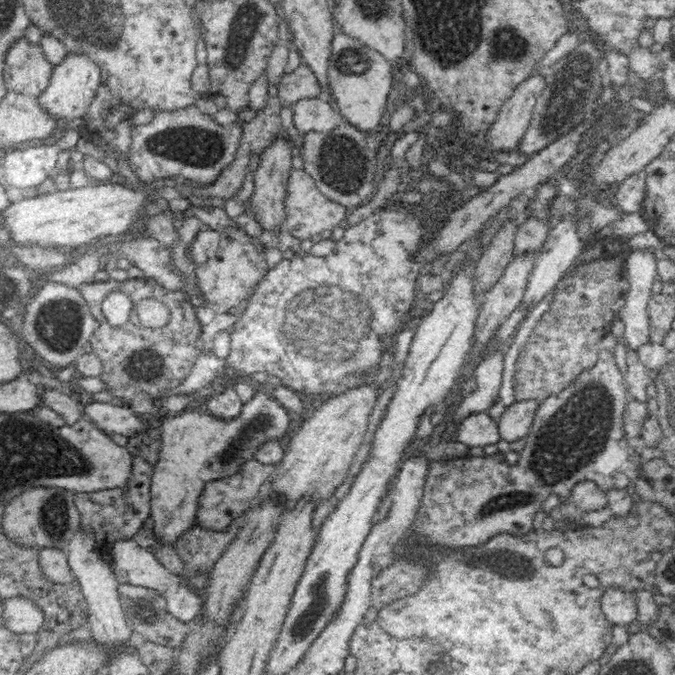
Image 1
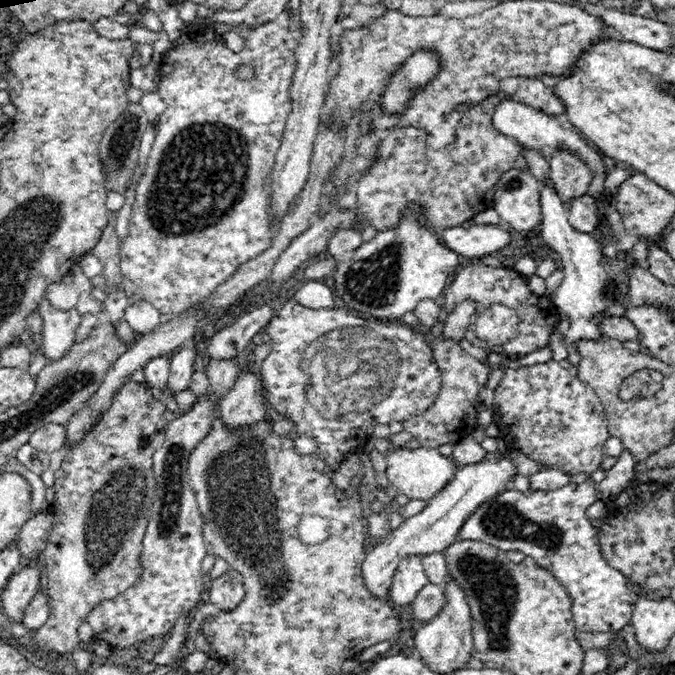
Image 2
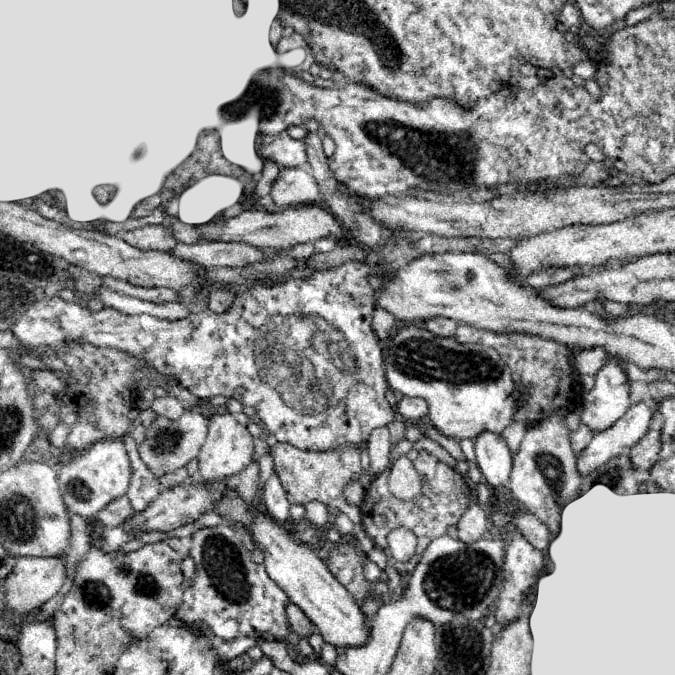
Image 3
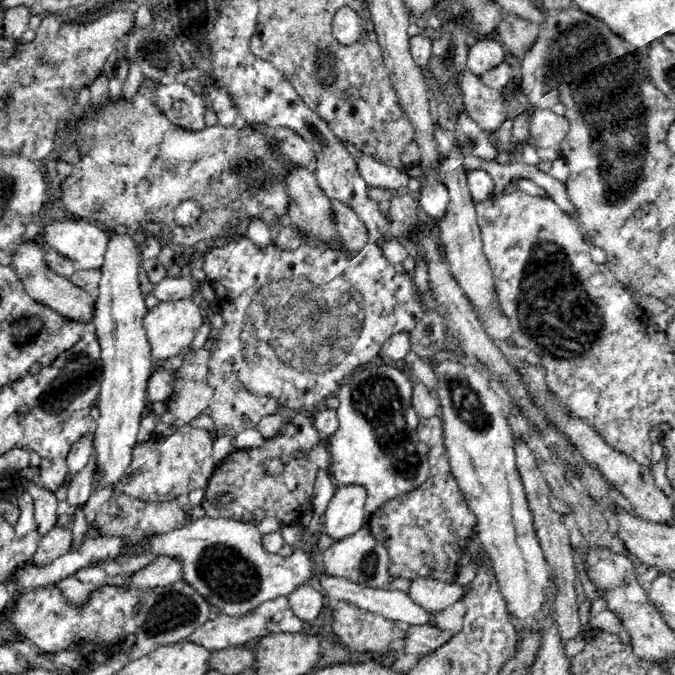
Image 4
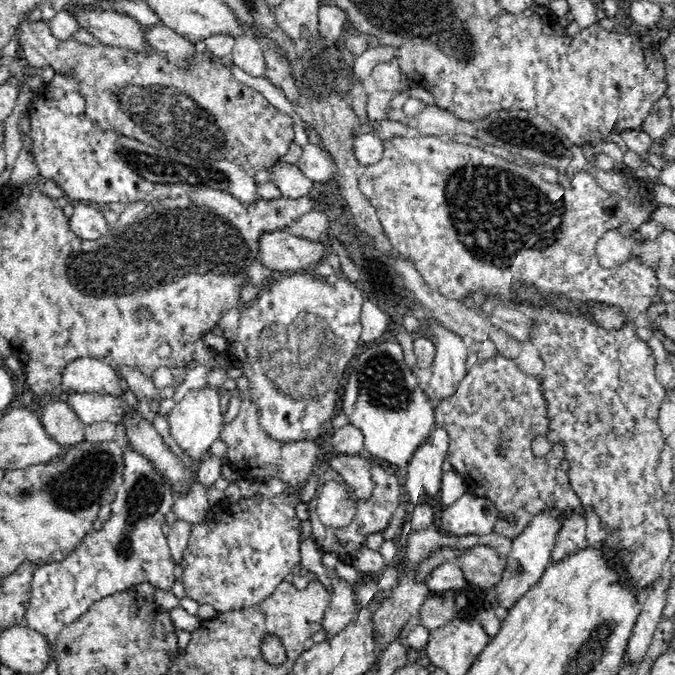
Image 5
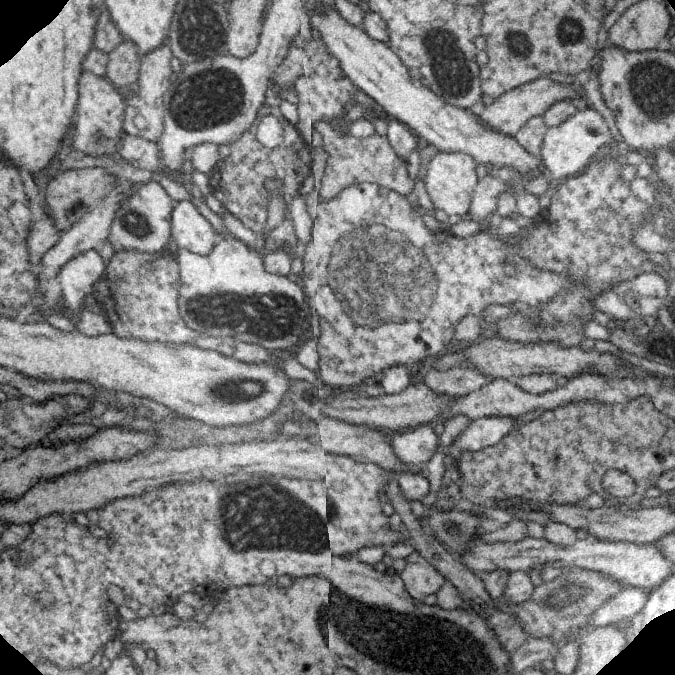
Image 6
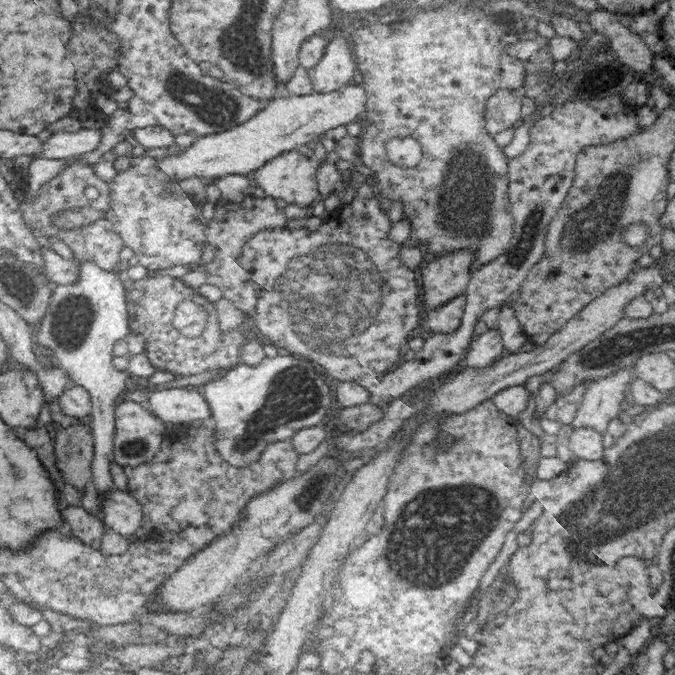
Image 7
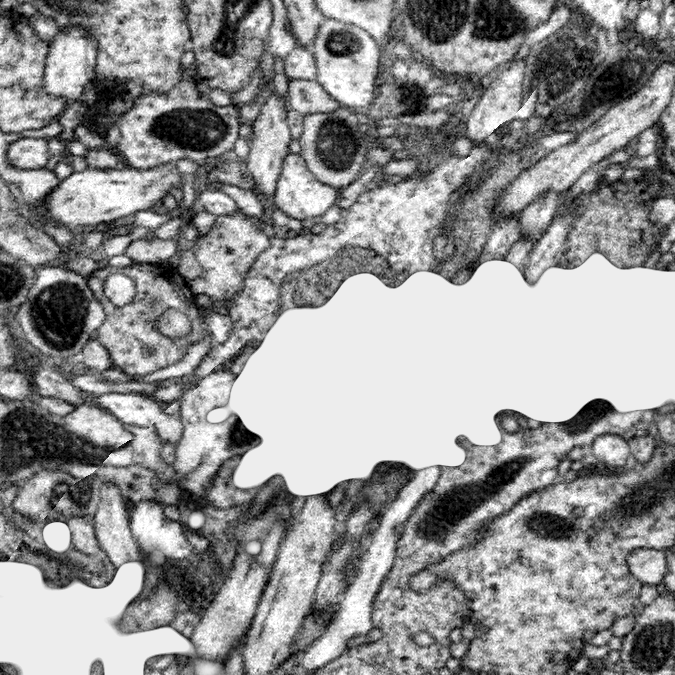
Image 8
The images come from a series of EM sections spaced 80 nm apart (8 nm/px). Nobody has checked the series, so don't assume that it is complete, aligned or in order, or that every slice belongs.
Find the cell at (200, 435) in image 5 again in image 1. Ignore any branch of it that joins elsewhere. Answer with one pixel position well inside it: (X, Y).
(307, 214)

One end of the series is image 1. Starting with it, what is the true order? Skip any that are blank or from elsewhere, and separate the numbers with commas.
1, 8, 3, 6, 4, 7, 2, 5

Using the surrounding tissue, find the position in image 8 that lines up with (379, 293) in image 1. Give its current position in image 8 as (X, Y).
(395, 257)

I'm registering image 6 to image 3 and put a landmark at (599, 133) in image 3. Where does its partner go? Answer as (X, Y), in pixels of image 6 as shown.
(109, 555)

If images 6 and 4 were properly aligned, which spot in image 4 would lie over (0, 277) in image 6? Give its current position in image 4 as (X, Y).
(485, 658)

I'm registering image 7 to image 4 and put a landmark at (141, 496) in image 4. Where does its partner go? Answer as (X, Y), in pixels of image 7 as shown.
(114, 212)

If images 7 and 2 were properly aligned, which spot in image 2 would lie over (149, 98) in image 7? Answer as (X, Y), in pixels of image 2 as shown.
(573, 512)

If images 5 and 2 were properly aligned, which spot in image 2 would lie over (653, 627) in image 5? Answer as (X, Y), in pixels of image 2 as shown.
(621, 14)

